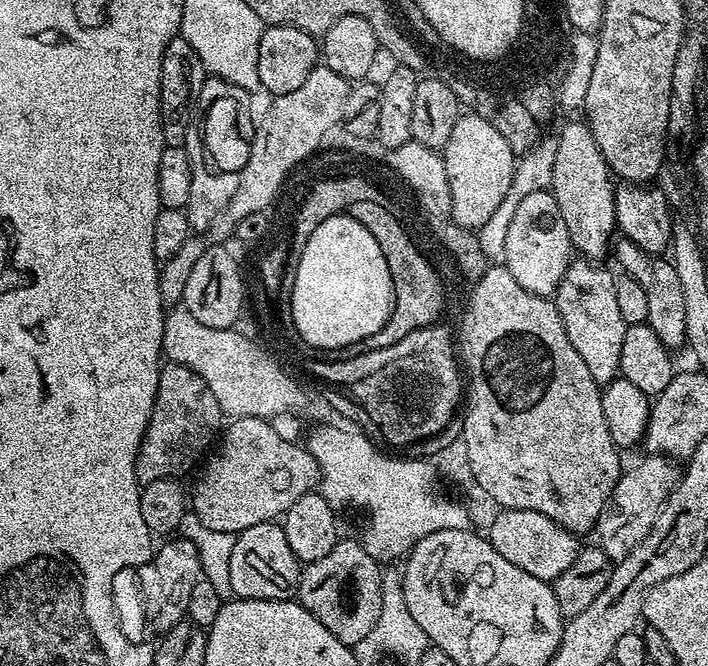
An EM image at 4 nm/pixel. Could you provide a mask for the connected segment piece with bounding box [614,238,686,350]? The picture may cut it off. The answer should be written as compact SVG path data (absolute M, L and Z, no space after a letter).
M625 238L615 241L614 256L615 252L616 260L620 263L619 271L634 278L634 282L638 282L638 286L642 286L642 291L646 293L646 322L650 330L662 338L669 350L683 349L686 344L686 297L682 294L682 281L678 279L675 263L663 255L642 250L642 246L634 246L634 242Z

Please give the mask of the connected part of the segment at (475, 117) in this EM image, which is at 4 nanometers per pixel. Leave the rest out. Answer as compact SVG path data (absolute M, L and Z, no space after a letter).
M461 114L450 134L450 142L442 149L446 178L452 195L452 218L464 228L480 229L501 205L514 178L517 157L505 138L484 114Z

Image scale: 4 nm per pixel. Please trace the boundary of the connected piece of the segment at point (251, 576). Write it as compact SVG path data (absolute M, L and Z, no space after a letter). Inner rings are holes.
M279 523L250 526L236 536L234 550L230 554L230 586L233 597L242 600L291 600L300 587L301 571L300 560L294 550L290 550L290 542L286 542L286 534Z

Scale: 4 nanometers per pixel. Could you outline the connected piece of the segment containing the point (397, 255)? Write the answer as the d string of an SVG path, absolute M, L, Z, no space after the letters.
M362 202L354 204L348 215L362 223L362 226L373 234L392 275L392 312L388 315L387 322L377 332L370 334L370 338L366 338L367 348L381 350L382 347L392 346L395 340L404 335L404 332L428 323L433 316L436 316L437 308L440 307L440 288L437 288L436 276L430 270L421 248L412 248L404 232L400 230L398 222L384 208Z

